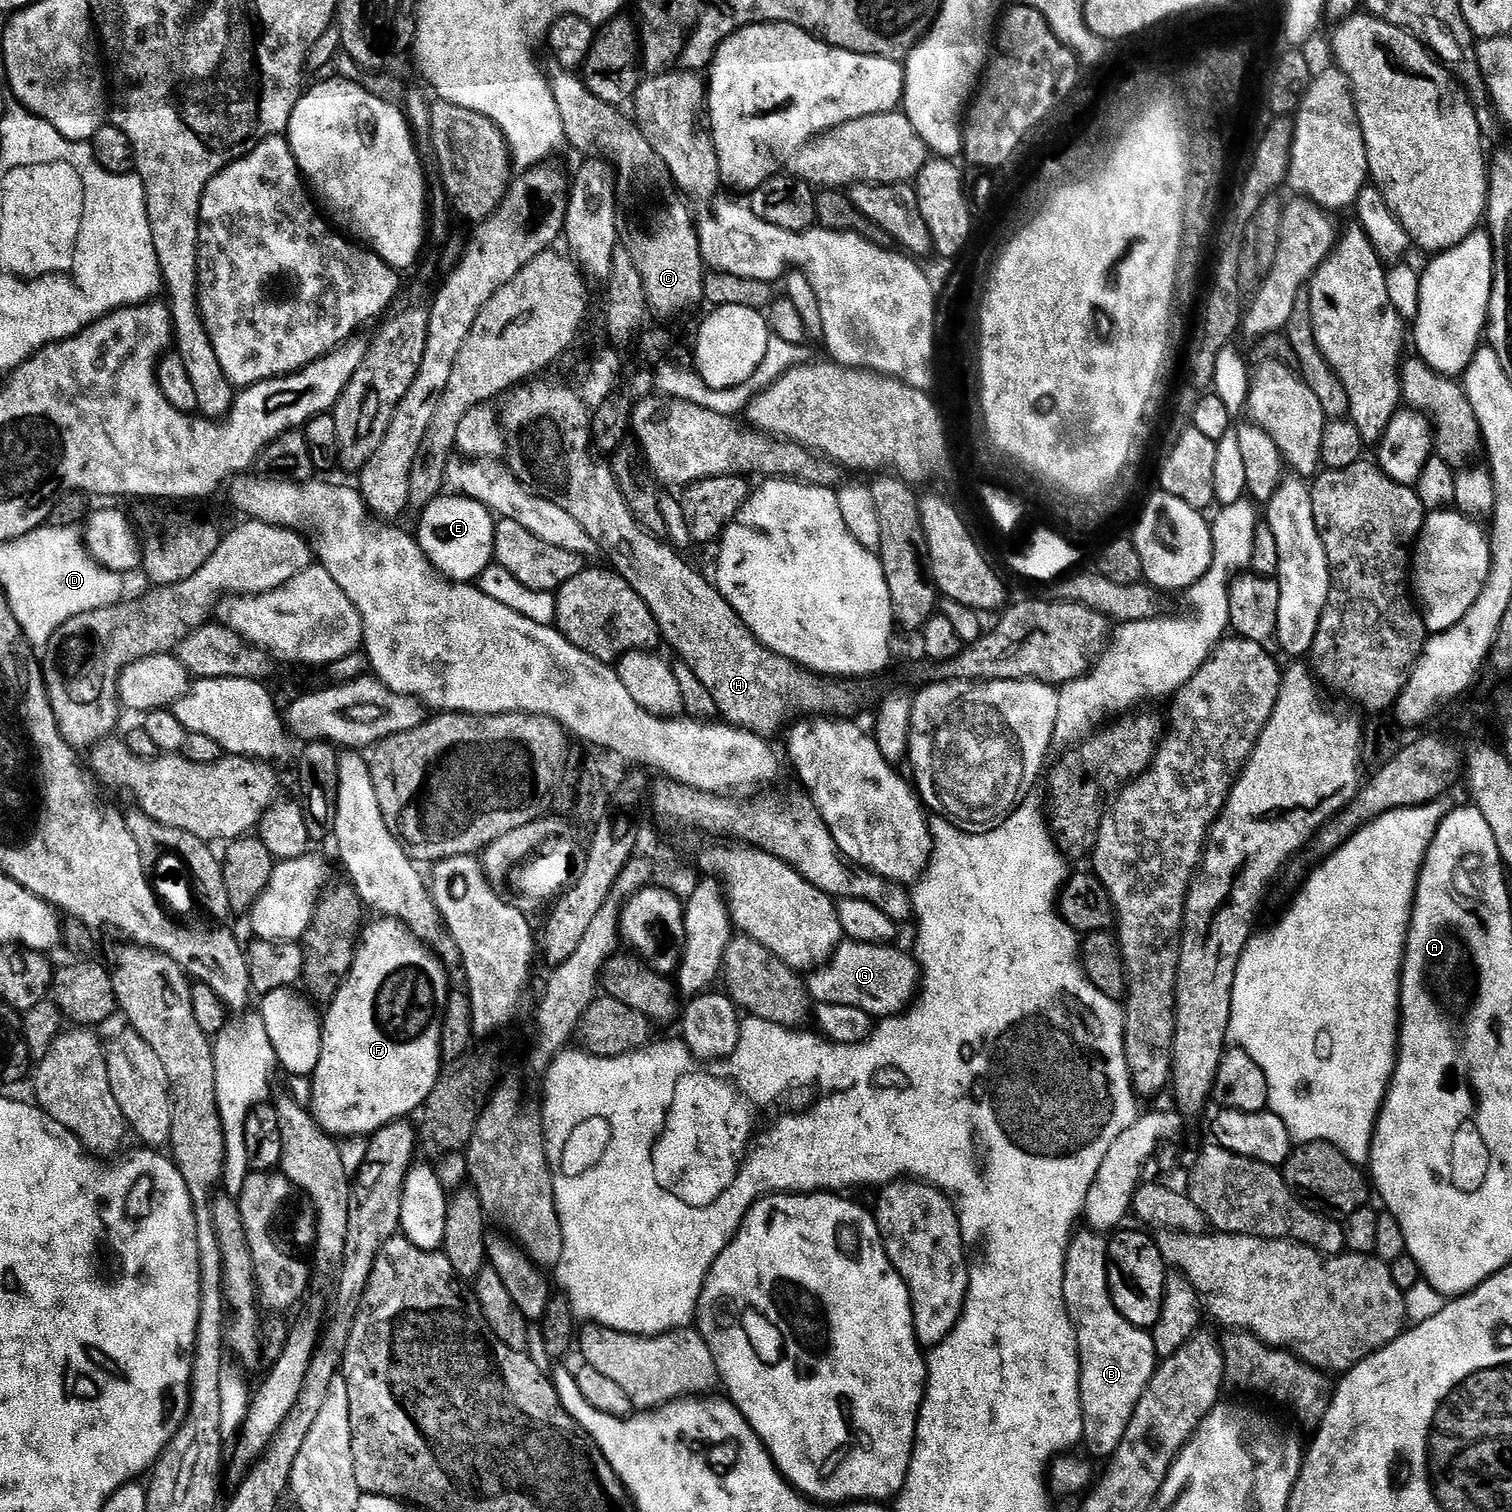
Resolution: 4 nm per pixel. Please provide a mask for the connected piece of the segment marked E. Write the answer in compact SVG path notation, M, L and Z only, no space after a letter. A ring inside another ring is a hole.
M441 494L435 500L429 502L423 511L419 513L420 529L414 532L416 540L420 543L420 549L426 554L432 567L446 580L458 584L479 581L480 575L489 564L493 563L496 555L496 520L488 508L479 504L463 494Z

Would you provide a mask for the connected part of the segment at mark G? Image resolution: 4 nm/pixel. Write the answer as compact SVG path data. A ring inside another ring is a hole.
M845 939L836 947L831 960L807 977L809 996L816 1004L834 1003L838 1006L857 1007L873 1018L899 1016L917 999L922 988L922 969L911 951L903 952L896 947L887 944L860 944L857 940Z

